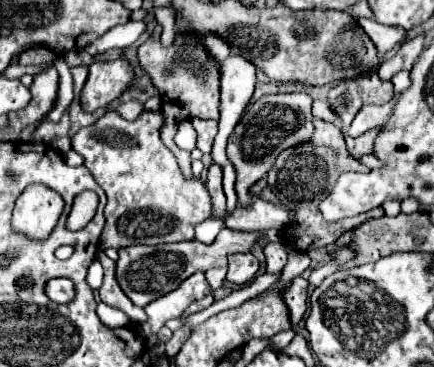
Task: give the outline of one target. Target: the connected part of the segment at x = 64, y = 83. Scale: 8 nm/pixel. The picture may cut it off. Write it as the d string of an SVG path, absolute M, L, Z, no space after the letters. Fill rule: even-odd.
M59 58L55 62L55 68L59 70L61 82L59 82L59 98L57 98L57 104L55 104L53 112L49 112L49 116L45 118L49 122L57 122L61 118L61 114L67 110L67 106L71 104L71 100L73 100L73 82L71 82L71 74L69 74L67 62L63 58Z

